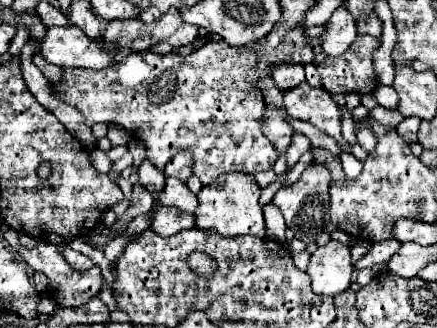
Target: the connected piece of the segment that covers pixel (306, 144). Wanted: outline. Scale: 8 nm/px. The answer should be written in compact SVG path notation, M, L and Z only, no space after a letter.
M294 133L292 135L292 143L288 147L288 153L286 153L286 163L288 163L288 169L292 169L298 159L302 157L304 151L308 151L312 145L310 145L310 139L306 135L300 135L300 133Z

